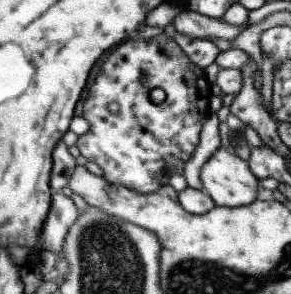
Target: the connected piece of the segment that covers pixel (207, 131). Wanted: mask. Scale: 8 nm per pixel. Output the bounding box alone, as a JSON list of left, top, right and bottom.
[184,113,220,191]

